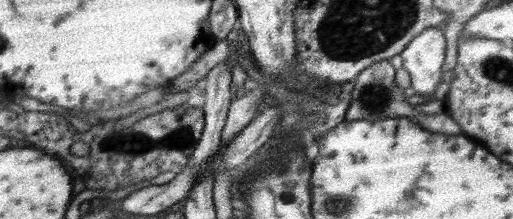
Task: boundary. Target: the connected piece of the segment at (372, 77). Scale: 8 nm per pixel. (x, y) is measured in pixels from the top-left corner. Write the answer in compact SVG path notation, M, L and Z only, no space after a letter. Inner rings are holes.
M388 60L380 61L363 69L355 78L354 87L349 94L350 105L346 110L345 119L365 119L366 121L377 119L388 119L389 117L407 117L414 123L438 133L462 133L458 123L454 121L447 112L442 114L426 114L412 108L401 88L395 80L395 67L388 63Z

